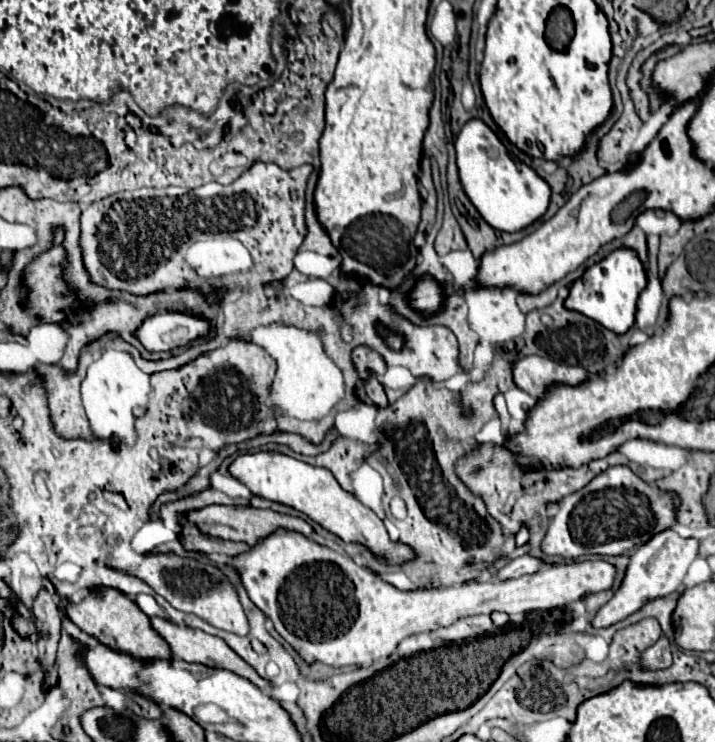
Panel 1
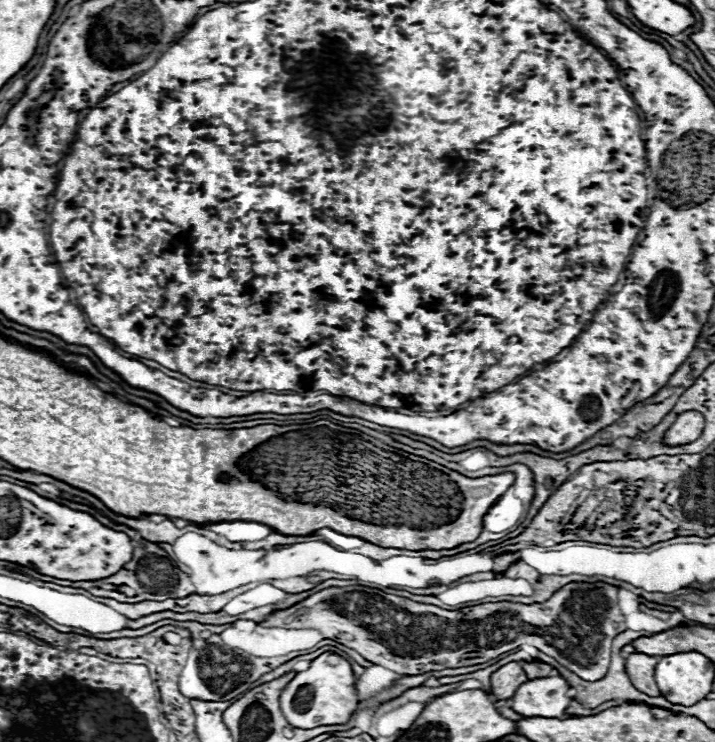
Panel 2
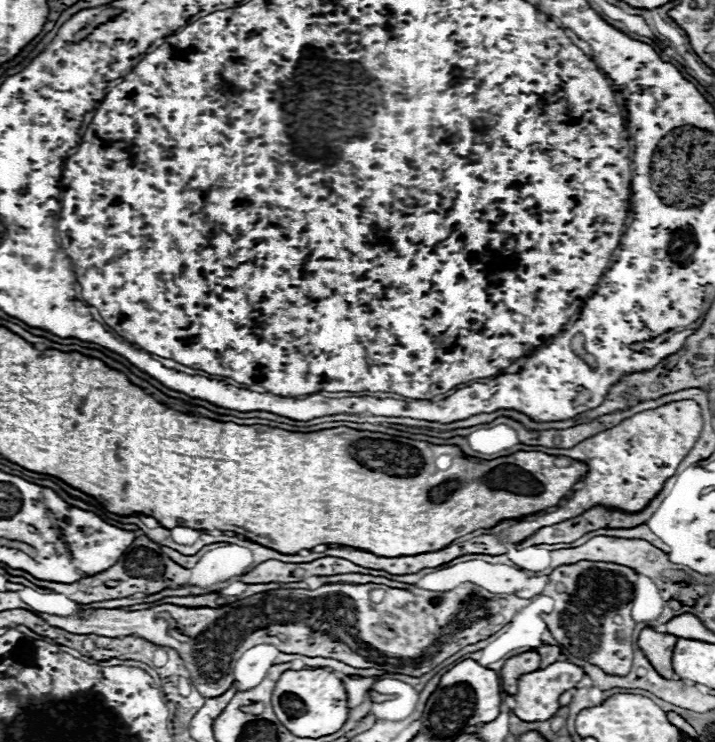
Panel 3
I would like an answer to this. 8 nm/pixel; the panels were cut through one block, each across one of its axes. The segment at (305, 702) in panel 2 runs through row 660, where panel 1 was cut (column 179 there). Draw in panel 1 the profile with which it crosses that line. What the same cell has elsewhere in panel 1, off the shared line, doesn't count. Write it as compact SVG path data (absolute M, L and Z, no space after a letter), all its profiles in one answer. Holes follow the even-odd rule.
M160 312L146 316L134 330L134 336L148 352L168 352L174 348L184 348L196 338L204 338L208 334L210 322L204 316L184 312Z

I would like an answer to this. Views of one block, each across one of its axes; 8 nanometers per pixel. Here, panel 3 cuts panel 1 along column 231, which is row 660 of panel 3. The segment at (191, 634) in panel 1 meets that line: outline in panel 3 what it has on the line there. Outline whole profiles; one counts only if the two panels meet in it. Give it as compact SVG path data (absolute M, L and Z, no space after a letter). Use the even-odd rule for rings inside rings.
M644 628L638 636L638 648L646 652L646 658L650 660L650 664L654 664L654 670L666 680L676 678L672 668L672 652L676 640L678 640L676 636L660 634L654 632L652 628Z

